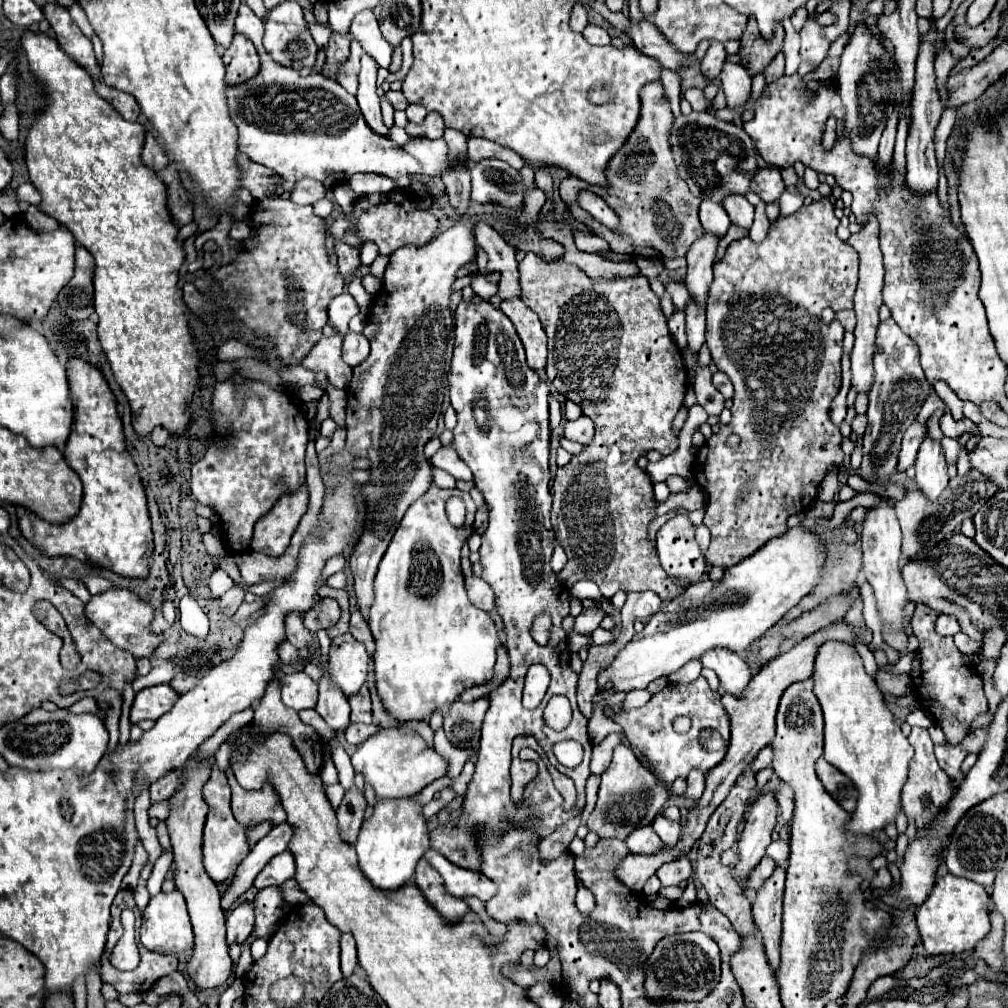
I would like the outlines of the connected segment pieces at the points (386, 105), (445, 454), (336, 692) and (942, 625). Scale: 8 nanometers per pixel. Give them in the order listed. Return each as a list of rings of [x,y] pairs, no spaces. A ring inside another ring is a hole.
[[[384,91],[381,95],[381,111],[383,122],[387,127],[393,127],[393,105],[387,101],[387,98],[384,96]]]
[[[441,447],[433,457],[431,457],[433,467],[445,469],[449,471],[455,479],[463,479],[463,481],[471,481],[471,469],[467,469],[467,465],[463,465],[463,461],[457,457],[457,451],[453,447]]]
[[[325,663],[325,671],[319,679],[319,703],[317,703],[317,713],[325,719],[325,723],[333,731],[343,731],[347,729],[349,721],[349,703],[339,685],[335,685],[329,677],[329,669]]]
[[[941,615],[939,617],[939,621],[937,621],[937,633],[939,635],[955,635],[959,631],[961,631],[961,627],[959,627],[955,617],[951,617],[951,615]]]

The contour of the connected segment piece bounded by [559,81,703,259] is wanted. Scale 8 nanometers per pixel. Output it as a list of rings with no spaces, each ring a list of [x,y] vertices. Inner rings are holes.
[[[651,81],[649,85],[645,85],[639,91],[639,99],[641,99],[639,121],[633,133],[629,135],[627,143],[611,157],[605,169],[607,187],[603,189],[599,185],[589,185],[579,177],[569,175],[561,181],[559,193],[561,199],[577,213],[579,213],[577,195],[581,189],[589,189],[607,201],[607,205],[619,217],[615,233],[605,225],[601,225],[599,221],[593,221],[593,217],[575,217],[575,219],[593,229],[595,235],[601,235],[609,243],[613,253],[627,253],[635,257],[663,257],[663,259],[685,257],[691,243],[703,235],[703,227],[697,215],[701,199],[689,193],[687,183],[677,175],[675,161],[671,157],[667,141],[667,133],[671,133],[673,113],[661,81]]]

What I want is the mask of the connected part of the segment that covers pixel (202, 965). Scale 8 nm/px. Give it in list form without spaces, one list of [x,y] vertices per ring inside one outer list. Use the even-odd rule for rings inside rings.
[[[191,757],[183,769],[185,783],[183,787],[171,797],[173,807],[169,813],[167,829],[171,835],[171,845],[173,845],[173,855],[175,855],[175,883],[177,889],[185,895],[187,909],[191,915],[193,923],[193,933],[195,933],[195,943],[193,943],[193,955],[187,961],[187,973],[193,979],[193,983],[201,989],[215,989],[219,985],[225,985],[231,977],[231,957],[229,957],[229,945],[225,941],[225,915],[219,907],[221,893],[217,891],[215,881],[207,875],[203,867],[203,825],[207,817],[207,803],[203,801],[201,789],[211,773],[211,763],[209,761],[197,761]]]

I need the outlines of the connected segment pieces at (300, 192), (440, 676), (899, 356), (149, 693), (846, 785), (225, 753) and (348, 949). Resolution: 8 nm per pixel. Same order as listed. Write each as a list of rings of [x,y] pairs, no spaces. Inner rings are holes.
[[[301,179],[297,181],[297,187],[291,191],[291,201],[301,205],[313,205],[315,201],[323,199],[327,195],[327,187],[321,181],[315,179]]]
[[[431,485],[429,491],[407,509],[389,543],[387,553],[381,559],[379,575],[375,577],[375,603],[369,615],[369,627],[377,647],[375,677],[377,693],[385,709],[401,721],[425,721],[435,709],[453,703],[463,689],[487,683],[493,677],[495,651],[501,641],[489,613],[479,611],[469,603],[459,561],[461,547],[473,533],[475,509],[477,507],[469,493]],[[453,495],[459,495],[467,503],[467,521],[463,529],[455,529],[445,515],[445,503]]]
[[[891,317],[887,321],[881,321],[877,327],[873,367],[875,367],[875,381],[869,391],[869,409],[867,409],[869,425],[863,437],[863,463],[859,475],[869,483],[885,485],[889,483],[889,477],[897,467],[897,455],[903,433],[921,411],[925,399],[931,393],[931,385],[927,383],[923,369],[919,365],[917,345],[911,341],[911,337],[907,337],[899,329],[899,325]]]
[[[153,685],[145,687],[135,695],[133,707],[131,707],[131,719],[141,721],[141,719],[159,719],[163,713],[167,713],[179,695],[171,691],[169,685]]]
[[[823,757],[817,761],[817,773],[819,779],[823,779],[823,785],[827,789],[827,793],[831,793],[831,797],[849,813],[855,811],[857,807],[857,789],[855,785],[833,765],[829,765]]]
[[[223,743],[223,747],[219,747],[219,751],[215,755],[215,763],[217,763],[219,771],[223,771],[223,773],[227,773],[227,767],[229,767],[229,753],[231,753],[231,745]]]
[[[345,933],[341,937],[341,971],[343,971],[343,977],[349,977],[355,967],[357,967],[355,939],[351,933]]]

